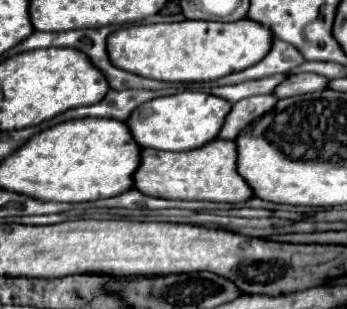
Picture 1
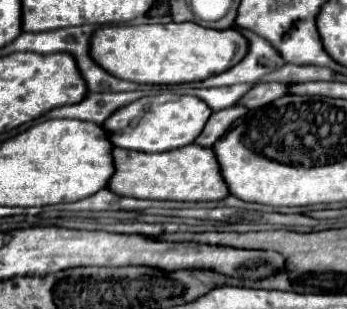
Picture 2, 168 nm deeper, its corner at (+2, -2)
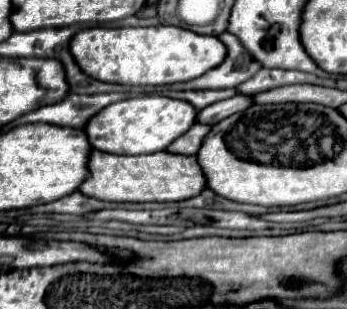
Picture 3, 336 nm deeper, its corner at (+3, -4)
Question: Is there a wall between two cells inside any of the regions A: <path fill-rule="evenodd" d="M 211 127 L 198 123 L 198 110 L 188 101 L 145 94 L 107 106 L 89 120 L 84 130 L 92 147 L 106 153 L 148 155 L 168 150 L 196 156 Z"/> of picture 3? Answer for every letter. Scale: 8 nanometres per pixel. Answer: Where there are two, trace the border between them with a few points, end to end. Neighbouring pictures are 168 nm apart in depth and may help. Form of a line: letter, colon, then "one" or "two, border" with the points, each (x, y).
A: two, border (197, 122), (179, 136), (168, 149)

